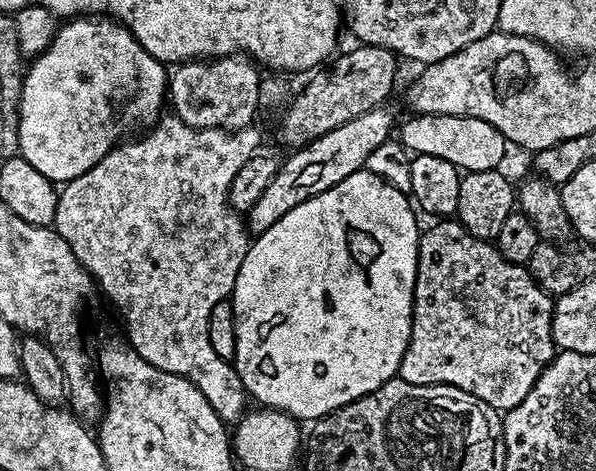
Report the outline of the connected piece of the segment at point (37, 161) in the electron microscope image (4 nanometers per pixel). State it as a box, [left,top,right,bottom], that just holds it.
[19,16,169,186]

